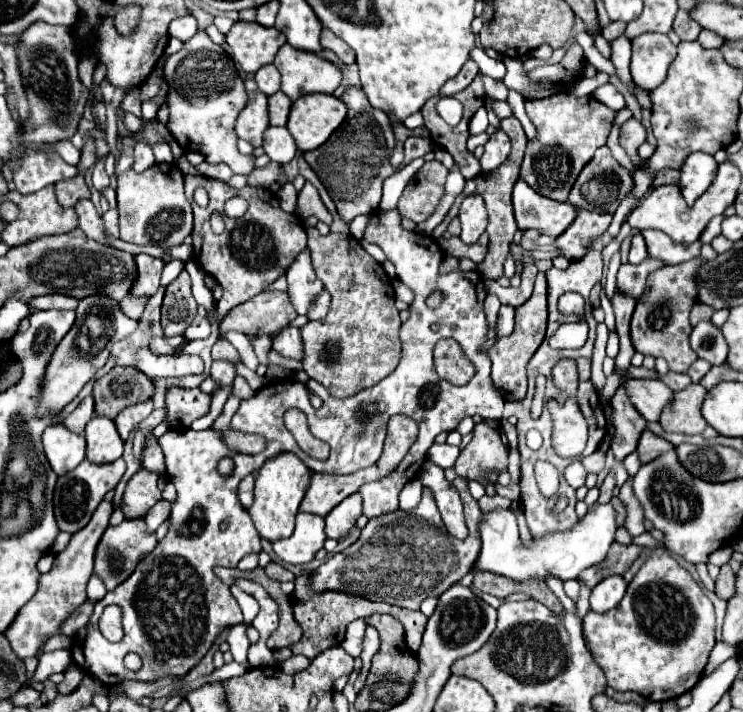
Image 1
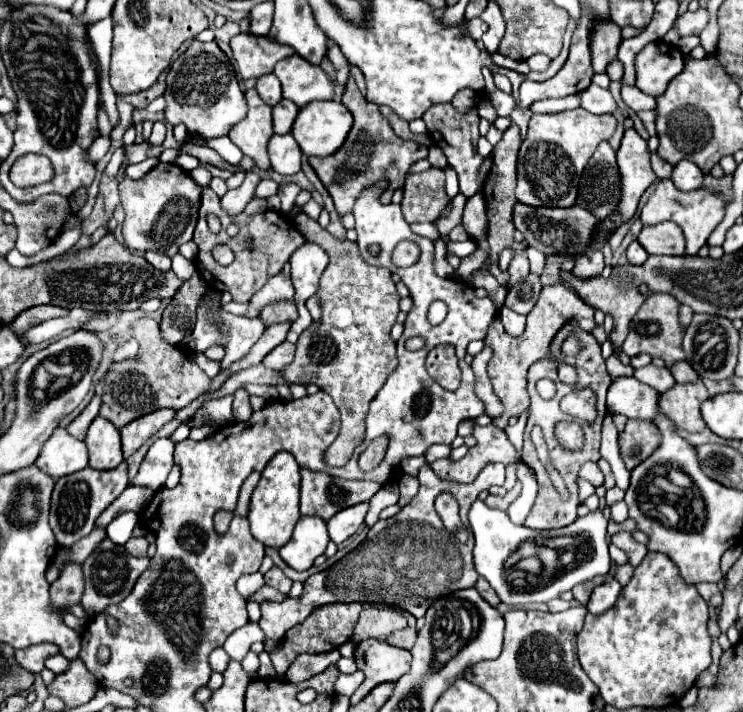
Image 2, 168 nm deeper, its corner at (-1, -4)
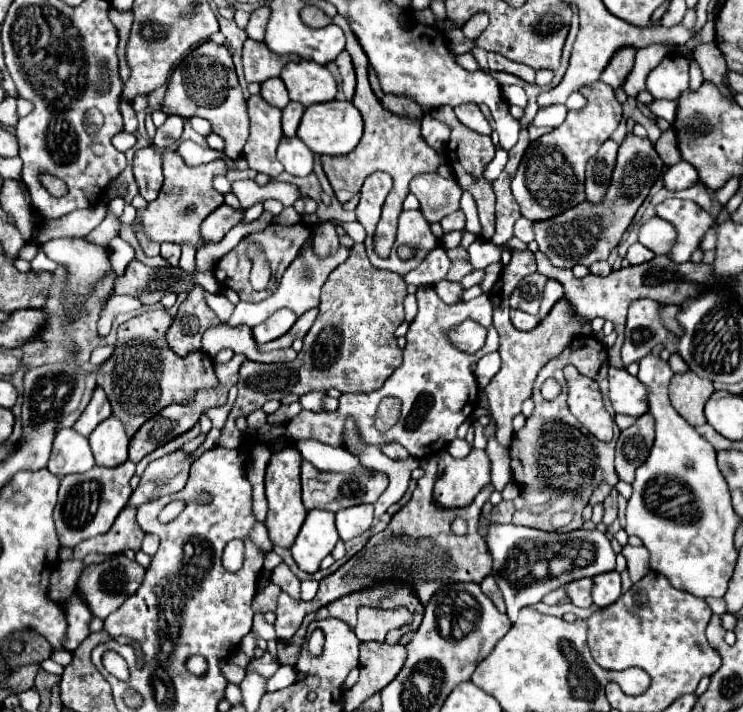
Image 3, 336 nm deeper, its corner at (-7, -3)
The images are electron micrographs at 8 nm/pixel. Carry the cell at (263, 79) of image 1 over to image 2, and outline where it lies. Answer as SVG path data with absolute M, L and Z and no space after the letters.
M275 74L261 76L257 80L257 86L255 88L257 88L259 96L263 98L263 102L269 104L269 106L275 106L281 100L281 82L277 80Z

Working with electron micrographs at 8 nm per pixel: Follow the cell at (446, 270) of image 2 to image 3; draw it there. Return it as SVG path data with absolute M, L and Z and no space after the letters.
M437 245L423 259L423 263L417 269L409 271L403 279L409 285L429 285L429 283L437 283L437 281L443 281L445 279L445 275L449 273L449 267L451 267L451 263L447 259L447 251L441 245Z

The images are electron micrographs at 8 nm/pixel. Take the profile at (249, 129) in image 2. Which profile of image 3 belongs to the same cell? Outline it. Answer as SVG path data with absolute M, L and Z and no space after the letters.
M251 95L247 105L251 135L245 143L243 157L247 159L251 169L269 177L277 177L283 171L283 165L275 157L275 149L283 137L281 109L269 105L261 95Z

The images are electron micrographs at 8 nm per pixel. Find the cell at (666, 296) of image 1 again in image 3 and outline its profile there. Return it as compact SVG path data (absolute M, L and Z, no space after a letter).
M637 299L629 307L625 343L621 349L621 359L625 365L649 355L657 343L663 343L669 353L677 353L673 333L661 319L661 307L663 305L653 299Z

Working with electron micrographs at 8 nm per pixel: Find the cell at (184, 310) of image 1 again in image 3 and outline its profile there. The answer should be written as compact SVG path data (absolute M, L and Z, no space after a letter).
M195 285L179 305L179 311L167 331L167 343L177 355L199 351L203 331L213 323L217 323L217 315L205 303L205 289Z

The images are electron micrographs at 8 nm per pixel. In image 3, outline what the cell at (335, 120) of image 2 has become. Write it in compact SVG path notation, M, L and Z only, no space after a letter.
M327 101L305 109L297 129L297 137L317 155L345 155L353 151L363 135L363 119L351 101Z

